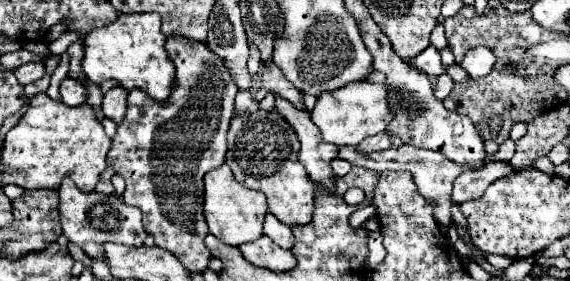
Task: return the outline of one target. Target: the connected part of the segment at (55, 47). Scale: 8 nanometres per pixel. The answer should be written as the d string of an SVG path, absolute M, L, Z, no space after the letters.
M66 31L57 40L49 44L49 51L54 55L61 55L75 41L82 39L83 36L76 32Z

